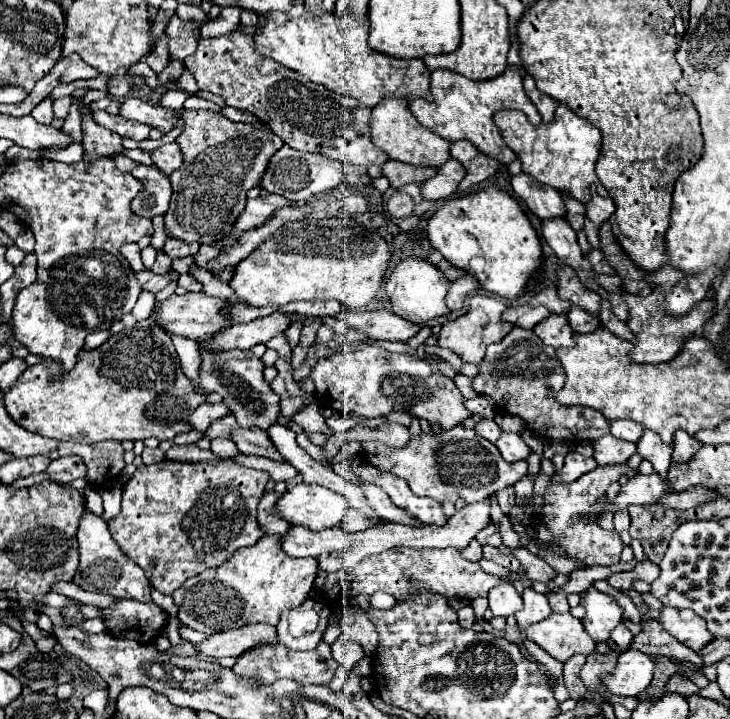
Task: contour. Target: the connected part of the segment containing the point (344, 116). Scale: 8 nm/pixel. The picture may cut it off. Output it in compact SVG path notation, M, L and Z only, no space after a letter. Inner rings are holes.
M230 32L218 38L200 38L198 48L184 60L186 70L196 78L200 90L224 98L232 108L252 112L274 130L286 144L302 152L320 152L354 166L382 166L388 154L370 142L370 108L356 98L314 84L310 78L260 56L252 46L252 36Z

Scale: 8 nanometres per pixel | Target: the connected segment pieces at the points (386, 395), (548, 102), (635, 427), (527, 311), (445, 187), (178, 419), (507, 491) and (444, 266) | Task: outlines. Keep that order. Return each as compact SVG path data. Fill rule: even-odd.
M326 316L324 324L334 330L338 350L328 358L320 358L314 364L310 378L316 384L320 398L324 398L326 394L332 398L324 400L326 406L338 412L358 414L366 418L378 418L394 410L408 412L416 418L426 418L428 422L440 422L444 430L450 430L472 416L464 408L464 398L456 384L444 374L434 372L418 356L396 354L370 344L366 334L348 328L336 316Z
M526 74L526 78L524 78L524 90L526 90L526 96L532 100L532 104L538 108L542 120L544 120L544 122L552 122L552 118L554 118L554 106L556 106L558 102L556 102L554 98L550 98L550 96L542 94L542 92L536 88L534 78L530 78L530 74Z
M612 420L610 422L610 434L622 440L628 440L628 442L638 442L642 432L644 432L642 424L634 420Z
M510 306L508 310L504 310L502 318L506 318L508 322L512 322L514 326L522 326L522 328L534 328L538 320L548 318L550 310L546 310L546 306Z
M450 158L446 164L442 164L438 168L434 178L430 178L422 184L422 196L428 200L440 200L440 198L452 196L456 192L458 184L462 182L464 174L466 174L464 166L456 158Z
M152 318L136 322L130 330L122 330L120 334L112 334L110 340L94 350L80 350L78 362L70 372L64 372L58 360L46 358L22 372L16 384L4 392L6 412L22 428L46 438L88 444L98 440L146 440L150 436L170 440L176 434L190 430L188 418L202 402L204 396L194 392L192 382L182 372L170 334L156 326Z
M509 486L508 488L504 488L496 494L496 498L500 509L506 515L509 515L511 509L516 505L515 502L515 490L513 486Z
M440 260L440 264L438 264L438 268L444 272L444 276L448 278L448 280L454 280L454 278L460 278L462 274L466 274L464 270L460 270L460 268L456 268L456 266L452 266L448 260Z

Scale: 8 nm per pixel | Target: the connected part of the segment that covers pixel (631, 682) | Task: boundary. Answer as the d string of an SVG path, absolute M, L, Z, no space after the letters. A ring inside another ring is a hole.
M626 650L618 656L614 672L606 674L602 682L616 696L638 696L650 686L654 666L652 656L638 650Z

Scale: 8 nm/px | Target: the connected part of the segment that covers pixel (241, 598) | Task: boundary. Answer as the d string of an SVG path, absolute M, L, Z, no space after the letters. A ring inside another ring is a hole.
M262 536L254 546L246 546L218 568L210 568L178 588L172 598L178 606L178 620L192 630L216 634L244 624L266 622L276 626L284 610L298 608L310 594L318 562L314 558L294 558L280 548L280 536Z

